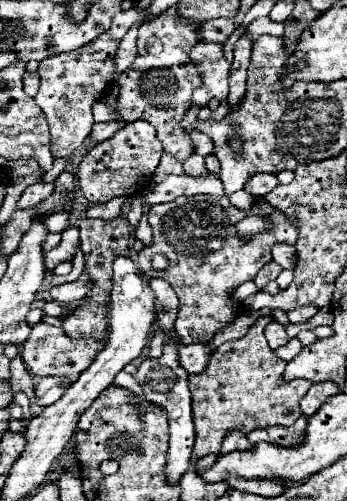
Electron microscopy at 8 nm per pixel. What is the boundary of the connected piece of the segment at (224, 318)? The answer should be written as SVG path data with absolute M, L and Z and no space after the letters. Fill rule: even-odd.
M213 195L177 197L171 203L153 205L151 211L149 211L149 225L153 227L153 243L143 247L143 251L139 253L137 265L139 265L139 269L145 277L149 277L149 279L161 277L175 289L175 293L179 297L179 317L177 317L177 327L175 329L177 329L177 333L179 333L179 337L183 339L185 345L189 345L189 343L209 343L217 331L231 325L243 313L243 303L235 301L233 291L241 283L251 281L257 275L257 269L261 269L267 261L271 261L271 245L273 243L295 243L297 241L295 225L291 225L287 221L287 217L277 207L267 203L265 197L253 197L251 213L245 213L245 211L237 209L235 205L231 205L227 195L221 195L221 197L213 197ZM247 215L265 217L265 219L269 219L271 227L265 229L263 233L257 233L257 235L249 237L249 241L247 241L245 237L241 237L237 233L237 223ZM153 253L165 253L167 255L167 259L169 259L167 269L163 269L163 271L151 269L151 259L149 257Z

